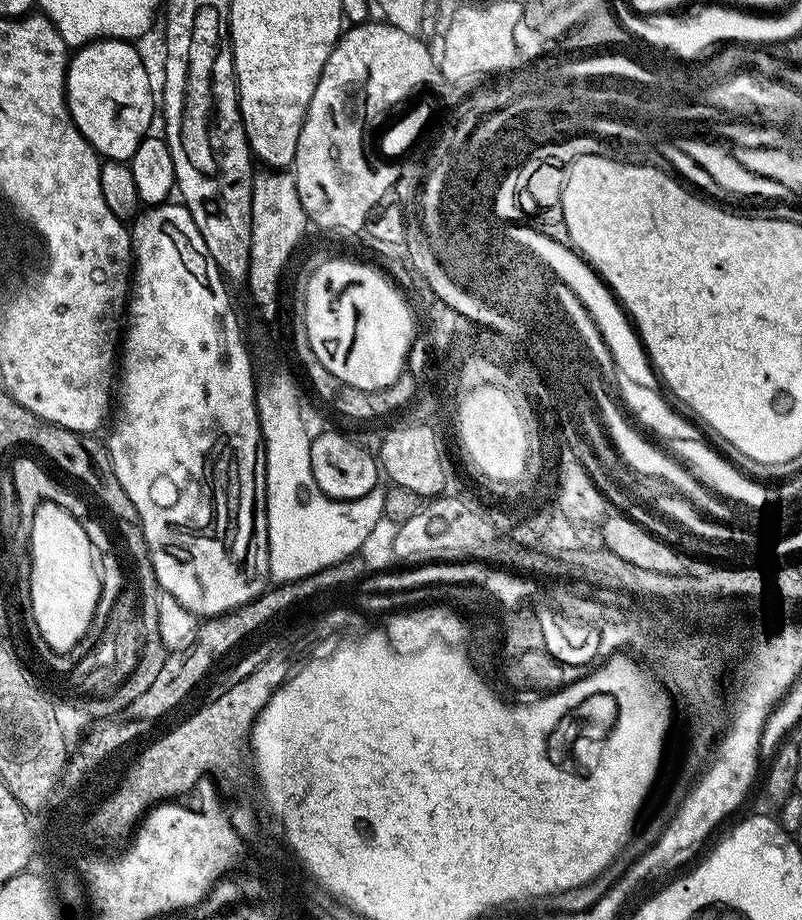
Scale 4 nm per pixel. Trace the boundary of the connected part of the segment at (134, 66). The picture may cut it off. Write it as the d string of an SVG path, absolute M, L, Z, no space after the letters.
M93 40L83 48L75 49L68 62L66 94L68 109L78 126L80 133L90 142L90 146L104 160L131 161L134 150L149 135L152 115L158 112L158 96L152 93L152 80L148 77L148 68L140 57L135 43L127 40Z

